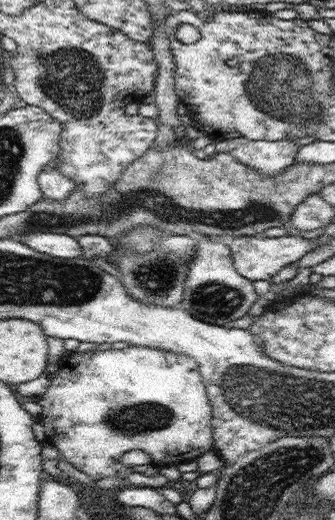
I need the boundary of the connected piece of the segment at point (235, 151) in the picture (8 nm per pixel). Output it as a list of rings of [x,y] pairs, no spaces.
[[[287,137],[281,141],[251,141],[247,138],[229,138],[216,140],[216,154],[228,154],[238,163],[247,165],[267,177],[275,177],[283,173],[293,163],[299,144]]]

